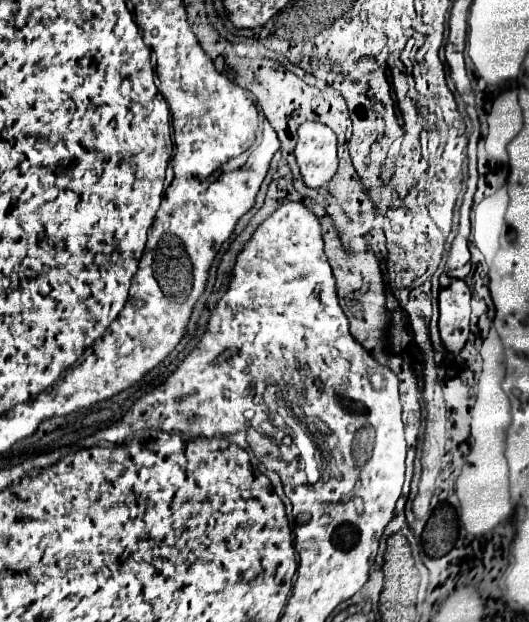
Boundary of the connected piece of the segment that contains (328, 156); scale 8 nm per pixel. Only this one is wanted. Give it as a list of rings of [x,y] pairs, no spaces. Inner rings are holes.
[[[298,128],[296,160],[310,188],[322,188],[338,170],[338,140],[330,128]]]

